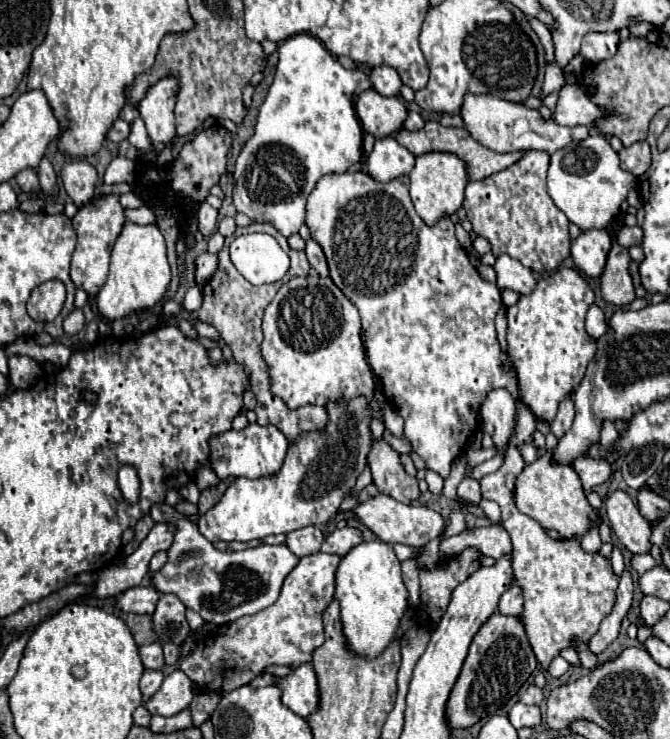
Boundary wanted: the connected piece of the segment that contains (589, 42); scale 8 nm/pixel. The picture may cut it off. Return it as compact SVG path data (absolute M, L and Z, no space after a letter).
M589 32L581 42L581 56L585 64L593 66L603 60L609 60L617 52L619 34L617 32Z

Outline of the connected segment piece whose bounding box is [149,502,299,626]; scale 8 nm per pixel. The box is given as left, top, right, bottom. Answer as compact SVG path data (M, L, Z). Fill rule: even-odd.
M165 502L153 504L149 514L155 522L173 522L177 526L175 542L167 550L169 560L159 572L151 574L151 584L159 592L175 594L187 608L193 608L203 620L217 626L235 622L247 614L257 614L259 610L271 606L279 598L285 576L299 562L287 546L261 544L241 552L219 552L209 540L205 540L205 536L201 536L197 524L185 520L185 516Z

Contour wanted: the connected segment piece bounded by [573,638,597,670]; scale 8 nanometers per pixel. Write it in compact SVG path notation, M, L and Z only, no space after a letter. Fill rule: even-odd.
M577 638L573 639L575 646L577 647L577 653L579 655L582 666L592 670L597 666L597 657L590 651L587 644L583 644Z

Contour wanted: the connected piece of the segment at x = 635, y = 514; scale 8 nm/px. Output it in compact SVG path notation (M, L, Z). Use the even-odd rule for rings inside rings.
M615 490L607 498L605 512L615 536L631 554L651 552L651 526L639 514L637 504L623 490Z

